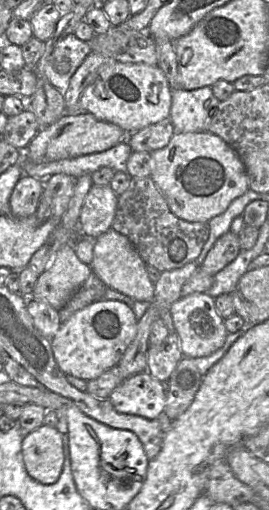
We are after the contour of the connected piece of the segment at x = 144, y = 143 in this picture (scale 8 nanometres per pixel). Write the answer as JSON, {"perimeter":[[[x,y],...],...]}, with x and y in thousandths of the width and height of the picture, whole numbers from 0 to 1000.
{"perimeter":[[[632,235],[554,245],[509,259],[476,263],[472,280],[502,298],[569,298],[625,284],[651,261]]]}

